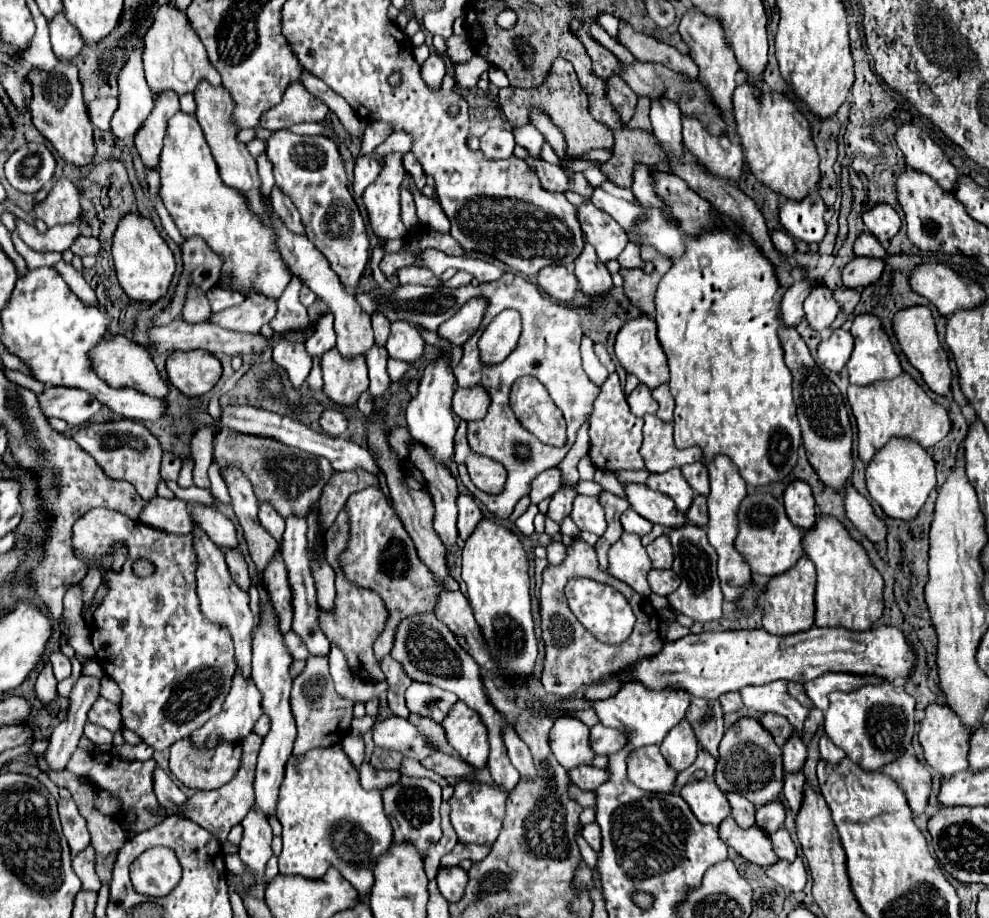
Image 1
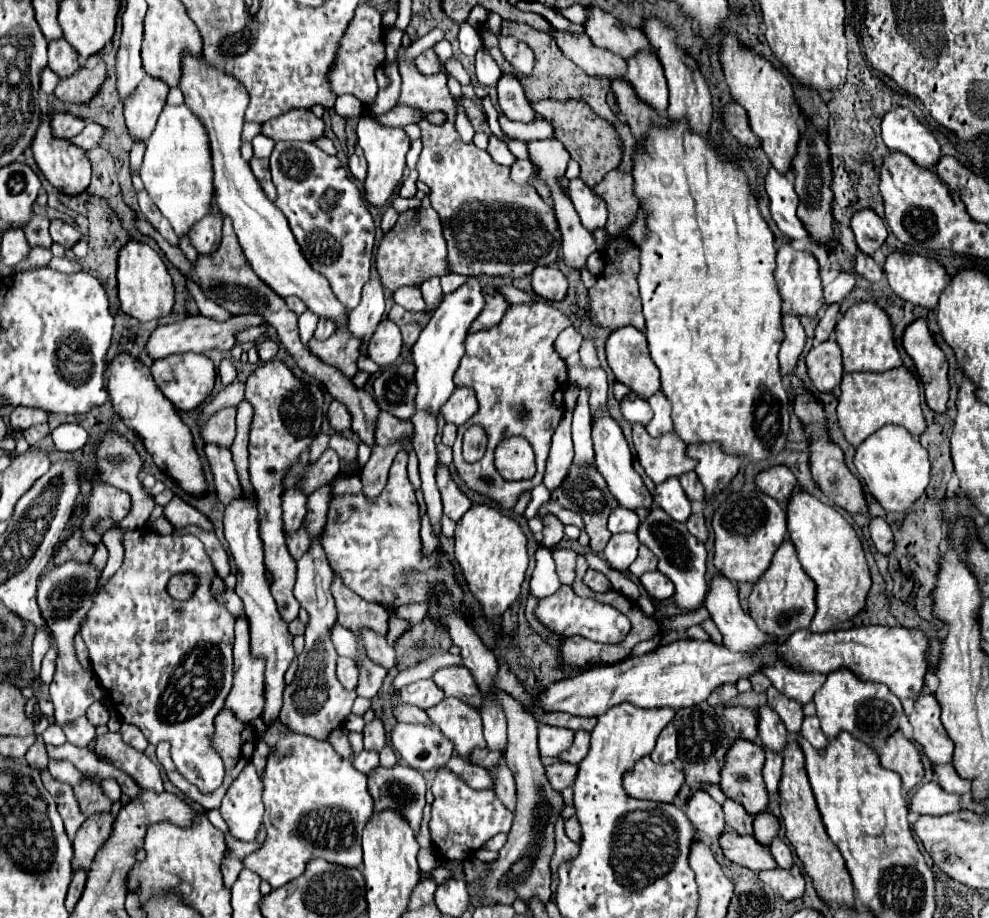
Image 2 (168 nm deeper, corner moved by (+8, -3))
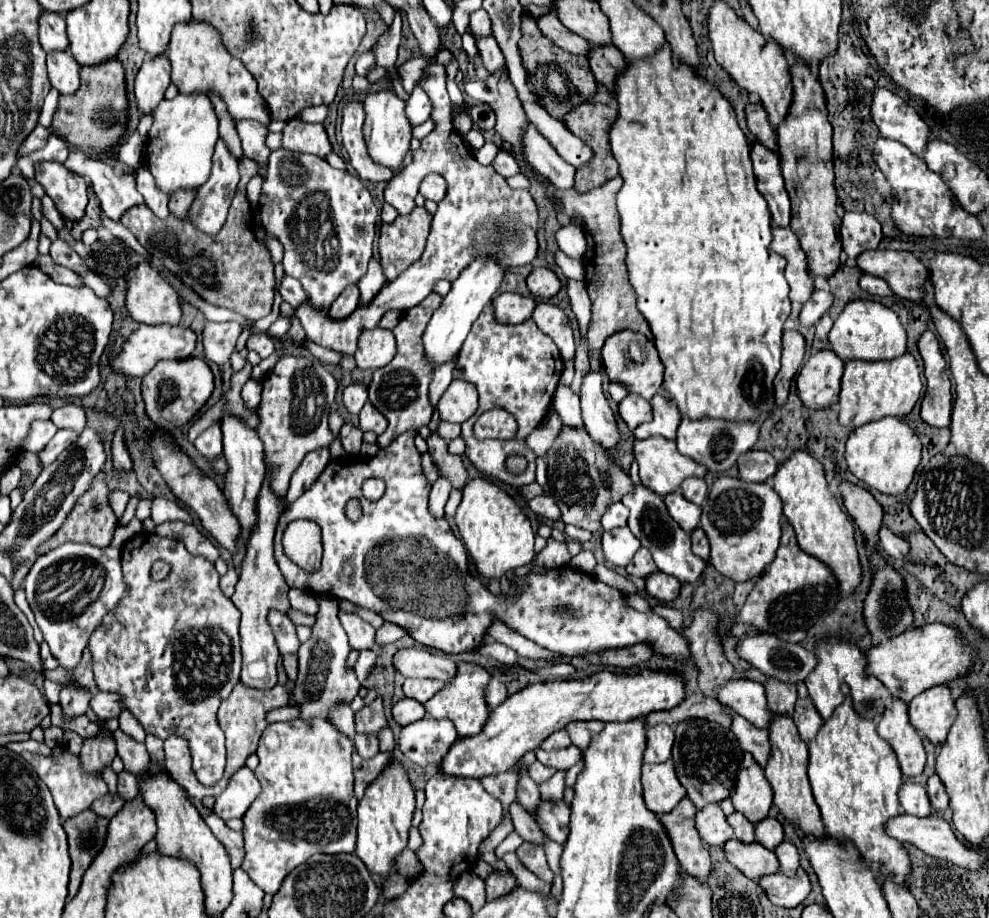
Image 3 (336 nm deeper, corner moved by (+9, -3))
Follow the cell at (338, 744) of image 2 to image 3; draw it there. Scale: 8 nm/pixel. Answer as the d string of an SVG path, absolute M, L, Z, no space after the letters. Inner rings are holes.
M353 750L353 772L355 772L355 796L360 800L367 786L393 762L391 754L379 752L377 756L363 760L359 754Z

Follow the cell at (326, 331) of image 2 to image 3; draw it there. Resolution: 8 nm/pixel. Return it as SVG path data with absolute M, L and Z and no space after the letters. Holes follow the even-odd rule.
M347 286L341 296L331 304L331 308L327 310L327 316L331 320L345 320L347 316L351 316L351 312L355 312L357 308L357 298L359 298L359 290L357 286Z

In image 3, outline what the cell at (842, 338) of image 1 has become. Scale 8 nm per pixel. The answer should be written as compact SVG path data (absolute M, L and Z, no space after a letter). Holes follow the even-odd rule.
M831 348L815 352L797 376L799 398L809 408L829 408L837 402L843 362Z

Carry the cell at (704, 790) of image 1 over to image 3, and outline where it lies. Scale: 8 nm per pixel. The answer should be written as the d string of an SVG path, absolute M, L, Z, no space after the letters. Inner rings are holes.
M707 804L695 814L695 828L705 844L723 846L729 838L733 838L733 828L725 820L719 804Z

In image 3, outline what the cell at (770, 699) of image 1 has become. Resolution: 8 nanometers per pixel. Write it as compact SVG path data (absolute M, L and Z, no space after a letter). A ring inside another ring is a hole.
M849 698L835 708L833 716L819 730L819 736L809 742L807 772L827 834L839 836L839 840L851 840L859 856L867 860L871 872L875 872L879 886L883 886L887 878L895 880L895 884L909 886L913 872L909 852L885 832L887 820L901 814L899 786L903 774L891 746L879 738L877 724L859 718Z

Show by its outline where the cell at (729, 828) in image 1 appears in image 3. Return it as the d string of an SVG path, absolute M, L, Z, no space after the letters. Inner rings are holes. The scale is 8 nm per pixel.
M727 840L723 846L727 860L739 868L747 878L757 880L765 874L775 874L779 870L779 862L773 850L767 850L759 842L743 844L741 840Z

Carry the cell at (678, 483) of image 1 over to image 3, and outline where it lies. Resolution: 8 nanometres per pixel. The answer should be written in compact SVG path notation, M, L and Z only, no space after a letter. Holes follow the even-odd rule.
M679 490L667 494L663 500L671 512L671 518L675 518L685 532L693 532L697 528L701 516L701 508L697 504L691 504Z

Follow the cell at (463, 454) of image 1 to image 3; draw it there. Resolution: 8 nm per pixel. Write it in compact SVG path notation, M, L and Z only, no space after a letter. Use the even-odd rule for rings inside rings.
M441 422L439 428L437 428L437 434L443 438L443 440L453 440L461 434L461 426L459 424L451 424L451 422Z

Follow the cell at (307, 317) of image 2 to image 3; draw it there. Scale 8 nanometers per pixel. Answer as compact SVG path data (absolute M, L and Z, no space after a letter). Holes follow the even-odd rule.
M285 148L273 150L269 156L267 176L263 180L259 208L265 230L277 236L285 246L285 258L283 258L285 274L301 282L313 310L327 312L327 308L333 304L339 292L343 292L347 284L357 284L363 272L367 272L367 264L371 260L371 248L375 240L377 208L363 182L357 176L349 174L347 170L337 170L329 166L327 160L305 152L287 152Z

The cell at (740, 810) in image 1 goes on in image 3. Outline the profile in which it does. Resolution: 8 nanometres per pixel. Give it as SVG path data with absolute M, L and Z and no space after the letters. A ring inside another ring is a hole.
M741 812L729 814L727 822L733 826L737 840L743 840L743 842L753 842L755 840L755 836L753 836L753 824Z

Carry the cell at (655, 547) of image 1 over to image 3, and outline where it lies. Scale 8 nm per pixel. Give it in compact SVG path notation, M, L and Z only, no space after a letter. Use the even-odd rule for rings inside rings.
M639 548L631 560L631 564L627 566L627 572L631 576L639 576L639 578L647 578L649 574L653 574L657 570L651 554L647 548Z

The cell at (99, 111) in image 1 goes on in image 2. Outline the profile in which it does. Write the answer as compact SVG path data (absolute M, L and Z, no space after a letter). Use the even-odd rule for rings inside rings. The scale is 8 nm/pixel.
M54 114L52 122L50 122L50 128L52 128L52 136L68 140L68 138L82 132L84 120L76 118L76 116L68 116L68 114Z

